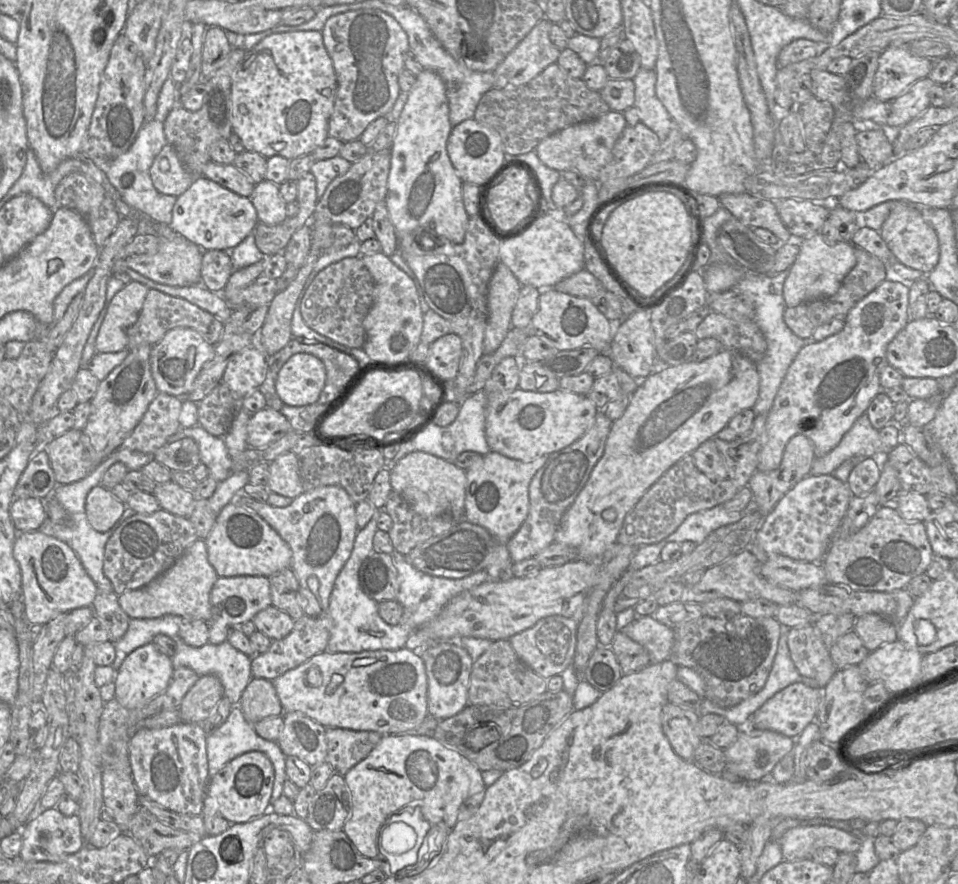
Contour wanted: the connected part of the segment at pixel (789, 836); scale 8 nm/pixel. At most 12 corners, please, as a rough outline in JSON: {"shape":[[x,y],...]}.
{"shape":[[828,825],[798,826],[779,839],[784,860],[821,847],[856,853],[862,840]]}

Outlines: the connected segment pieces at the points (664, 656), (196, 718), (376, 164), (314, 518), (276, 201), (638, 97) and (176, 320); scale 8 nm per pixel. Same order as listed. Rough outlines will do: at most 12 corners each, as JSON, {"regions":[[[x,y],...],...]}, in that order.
{"regions":[[[650,615],[621,632],[641,644],[650,663],[669,659],[674,631]],[[200,676],[179,707],[202,724],[223,697],[218,677]],[[391,149],[328,185],[311,222],[352,230],[384,203]],[[340,486],[285,508],[232,497],[288,544],[305,616],[327,614],[359,531]],[[263,180],[249,198],[260,223],[287,218],[279,185]],[[654,69],[633,78],[640,122],[664,141],[675,126],[655,91]],[[149,289],[127,349],[153,346],[178,327],[211,345],[223,322],[183,298]]]}

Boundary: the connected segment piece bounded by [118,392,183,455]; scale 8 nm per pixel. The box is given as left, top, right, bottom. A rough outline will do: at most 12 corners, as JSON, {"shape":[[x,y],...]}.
{"shape":[[158,392],[118,449],[153,455],[181,428],[183,399]]}

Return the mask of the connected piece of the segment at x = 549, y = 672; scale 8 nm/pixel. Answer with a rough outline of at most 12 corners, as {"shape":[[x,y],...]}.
{"shape":[[552,615],[509,641],[545,679],[573,659],[578,623]]}

